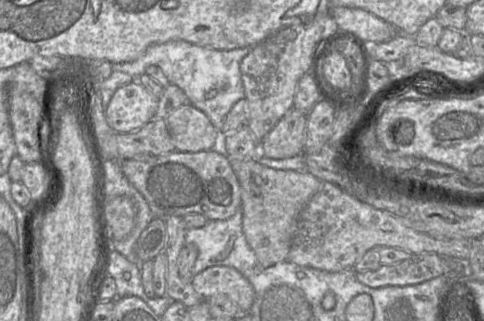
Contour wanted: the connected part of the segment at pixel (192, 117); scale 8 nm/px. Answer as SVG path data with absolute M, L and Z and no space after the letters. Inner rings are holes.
M191 104L178 107L165 121L175 150L180 152L211 150L218 136L218 130L209 118Z

